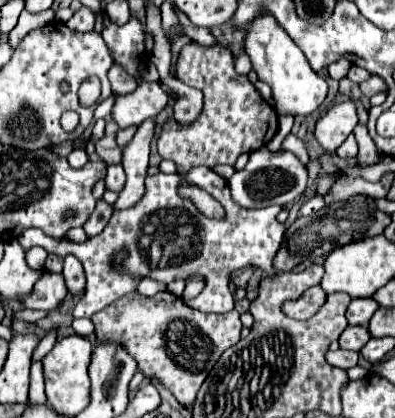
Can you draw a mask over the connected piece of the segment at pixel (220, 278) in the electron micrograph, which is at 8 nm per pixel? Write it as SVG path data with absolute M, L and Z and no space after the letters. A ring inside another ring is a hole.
M195 167L189 171L187 177L191 183L195 183L197 187L213 195L219 203L223 203L225 213L227 213L225 219L221 221L205 219L191 205L191 201L179 199L177 195L179 177L177 175L151 175L145 179L145 193L139 205L133 205L131 209L115 209L111 221L97 237L87 239L85 243L71 243L65 239L47 237L39 229L27 229L25 233L21 233L19 243L23 249L43 247L47 253L55 253L59 257L73 253L83 263L83 269L87 275L87 287L85 287L81 301L75 307L75 317L91 317L99 313L101 309L105 309L107 305L111 305L121 295L135 291L137 275L149 275L151 279L157 279L165 285L177 279L189 279L193 275L201 275L205 279L205 289L195 299L184 300L184 303L192 309L205 313L231 311L233 297L229 297L229 275L235 269L253 265L265 271L267 277L275 275L273 257L279 251L279 245L283 243L283 237L285 237L285 225L277 221L277 213L283 207L271 205L267 209L247 211L235 205L227 191L227 181L207 167ZM167 229L171 229L171 233ZM167 235L171 237L179 235L179 247L165 247L171 239L167 241L161 241L161 239L165 239ZM121 247L129 249L129 257L121 269L111 271L109 267L111 255L119 251Z

